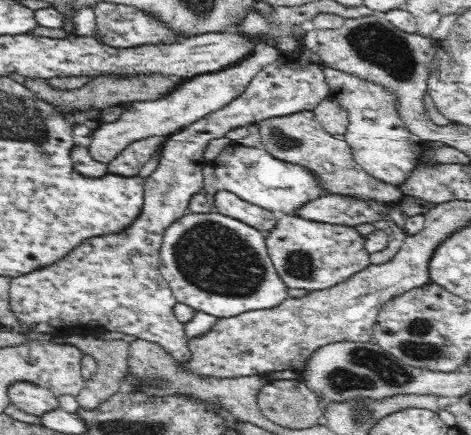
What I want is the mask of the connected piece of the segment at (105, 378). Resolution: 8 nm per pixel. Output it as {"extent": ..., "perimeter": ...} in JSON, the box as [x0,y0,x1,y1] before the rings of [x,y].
{"extent":[55,334,129,408],"perimeter":[[[68,334],[55,336],[55,340],[57,340],[57,342],[75,345],[81,348],[81,351],[88,353],[96,360],[97,372],[95,376],[85,381],[85,388],[83,388],[82,392],[76,397],[78,408],[98,408],[99,404],[110,400],[110,398],[118,394],[120,390],[125,389],[123,385],[126,383],[128,374],[128,364],[126,360],[129,342],[125,340],[111,340],[111,342],[107,342],[106,340],[95,339],[89,335],[82,337]]]}

